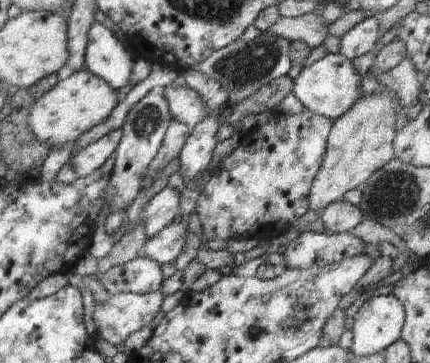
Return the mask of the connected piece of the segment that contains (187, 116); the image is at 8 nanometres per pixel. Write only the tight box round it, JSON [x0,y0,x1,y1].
[161,85,212,128]

